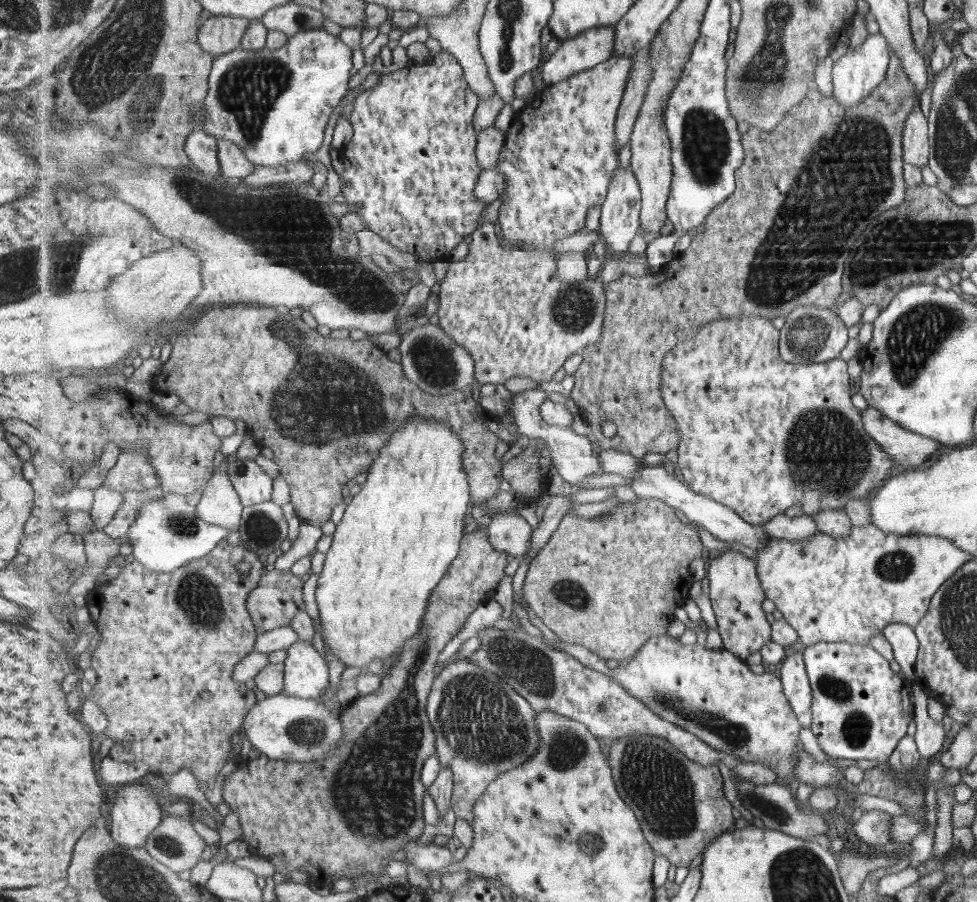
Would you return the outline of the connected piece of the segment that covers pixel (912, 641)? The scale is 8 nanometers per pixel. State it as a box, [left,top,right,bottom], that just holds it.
[882,624,918,683]

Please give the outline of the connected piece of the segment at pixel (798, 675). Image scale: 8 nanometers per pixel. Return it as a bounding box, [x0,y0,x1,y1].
[780,652,814,729]

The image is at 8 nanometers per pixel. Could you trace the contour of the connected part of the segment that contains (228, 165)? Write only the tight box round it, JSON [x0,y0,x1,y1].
[218,139,255,180]

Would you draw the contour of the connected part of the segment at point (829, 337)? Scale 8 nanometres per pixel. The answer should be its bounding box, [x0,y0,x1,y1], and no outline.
[780,305,848,363]

